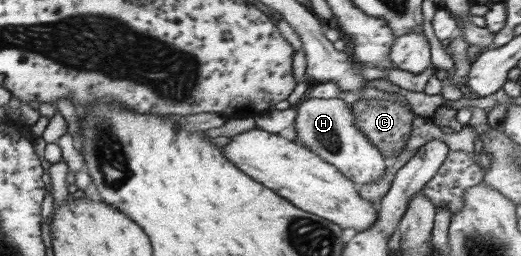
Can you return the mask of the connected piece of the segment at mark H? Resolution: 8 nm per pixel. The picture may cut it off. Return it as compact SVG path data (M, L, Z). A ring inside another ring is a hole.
M306 99L296 109L294 128L300 144L316 151L324 161L336 166L340 173L351 178L358 186L377 182L386 175L386 158L364 135L364 131L356 127L353 105L348 105L343 99Z

